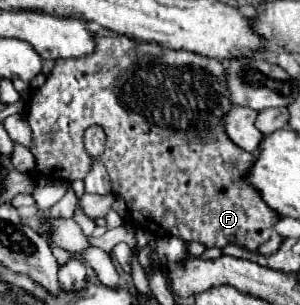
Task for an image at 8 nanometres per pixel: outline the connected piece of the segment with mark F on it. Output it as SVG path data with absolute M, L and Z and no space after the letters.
M127 36L97 38L95 54L89 54L87 58L79 58L79 60L65 60L65 58L55 60L55 68L53 68L51 76L47 78L43 90L33 94L31 100L29 100L27 118L29 118L31 130L33 130L31 152L37 158L35 174L37 176L39 174L47 176L49 180L65 180L65 182L73 182L73 180L79 180L79 178L83 180L89 174L91 166L93 166L93 158L83 146L83 132L85 132L87 126L99 124L99 126L103 126L103 130L107 134L107 144L105 144L105 150L101 154L101 162L105 164L105 168L107 168L107 172L111 176L113 192L117 192L119 196L125 198L129 214L131 214L131 218L133 218L137 228L145 230L147 234L153 234L153 236L171 234L171 236L179 236L179 238L187 238L187 240L197 240L197 242L205 244L207 248L213 248L213 246L225 248L227 244L237 244L237 246L243 246L249 252L271 256L271 254L275 254L279 250L279 246L283 242L283 236L279 236L275 232L275 228L273 228L279 222L279 214L275 210L271 210L263 202L261 194L247 182L247 172L253 168L257 156L245 152L239 146L235 146L235 142L231 142L231 138L227 136L227 130L225 130L225 124L223 124L223 116L231 110L231 106L233 106L233 102L229 98L227 68L225 68L223 62L207 58L207 56L201 56L201 54L193 54L193 52L187 52L187 50L171 50L171 48L159 46L155 42L135 42L135 40L127 38Z

